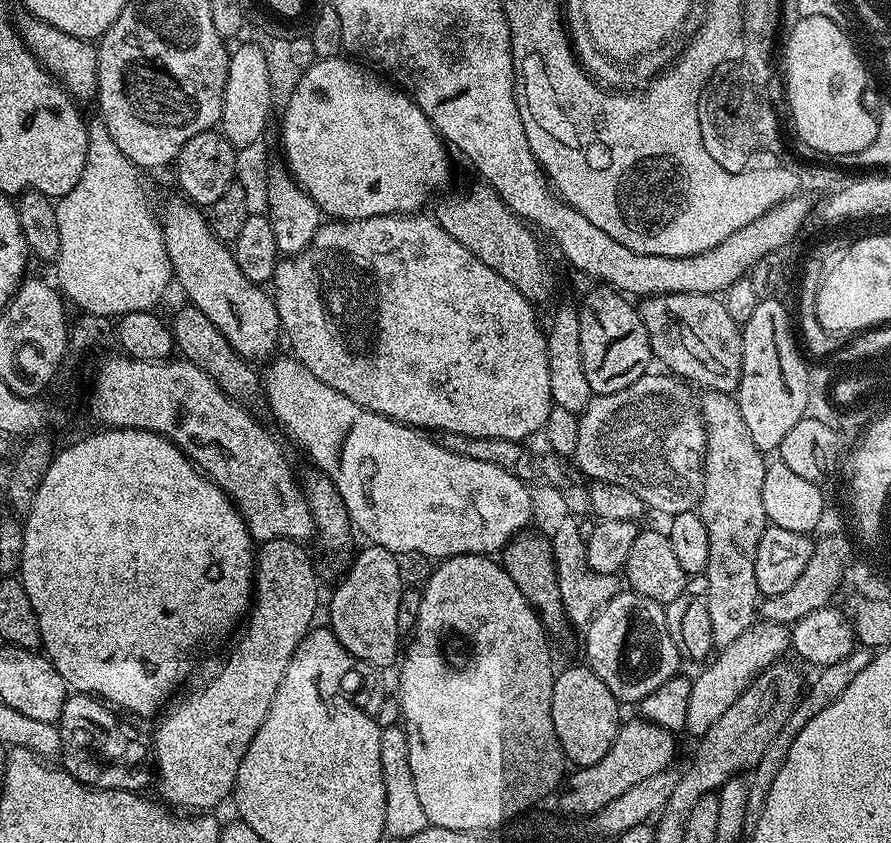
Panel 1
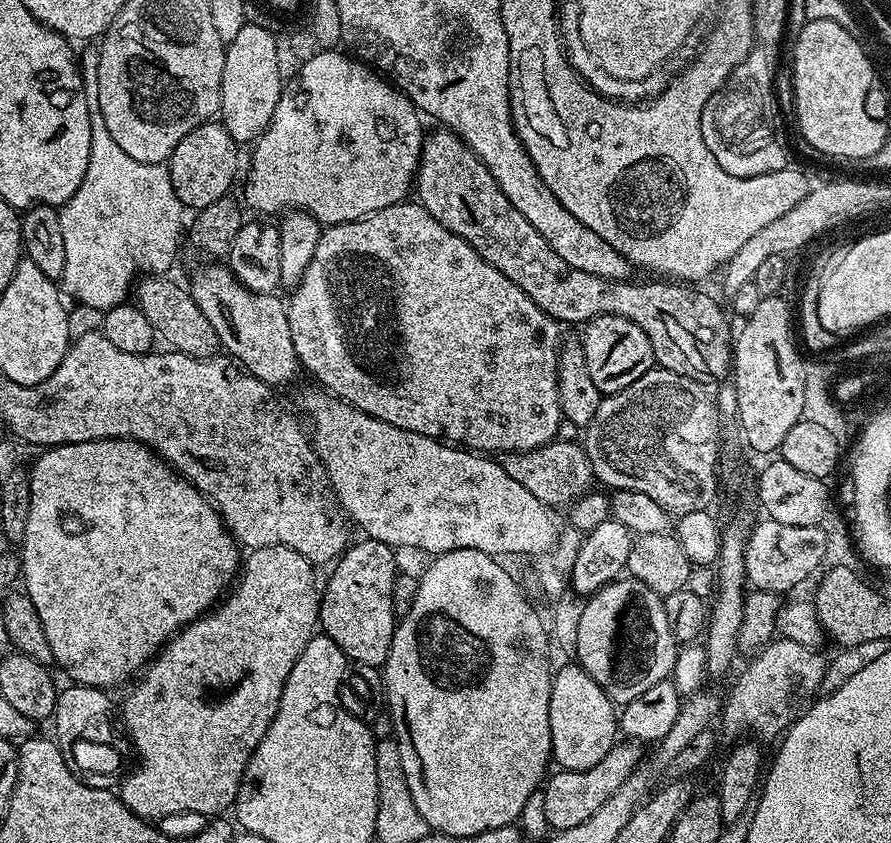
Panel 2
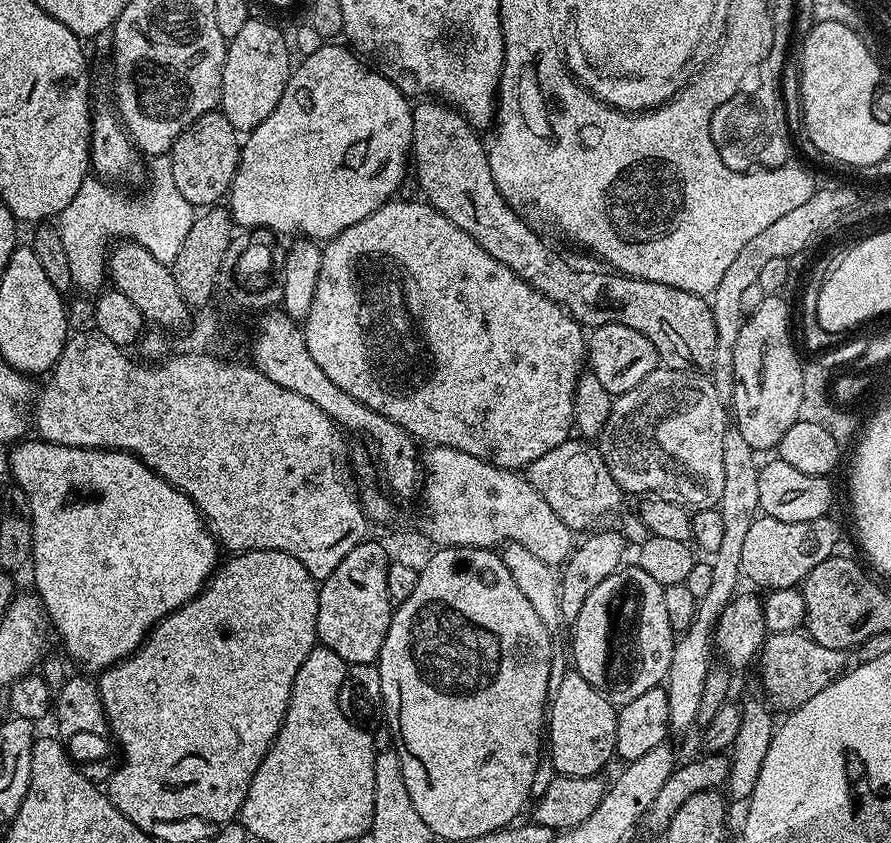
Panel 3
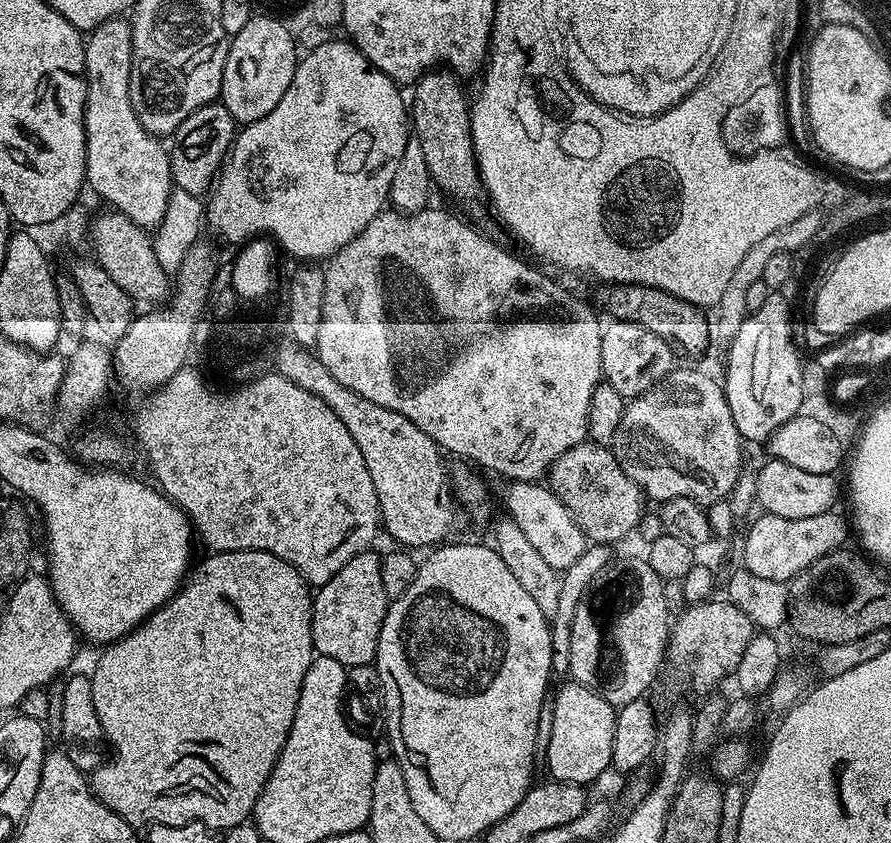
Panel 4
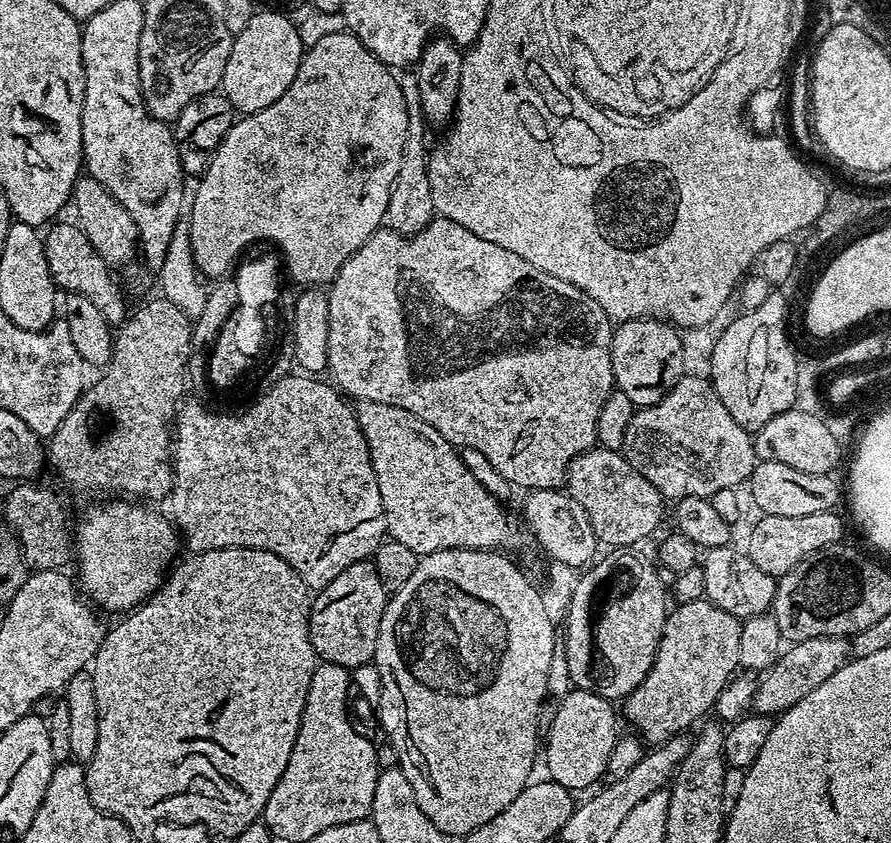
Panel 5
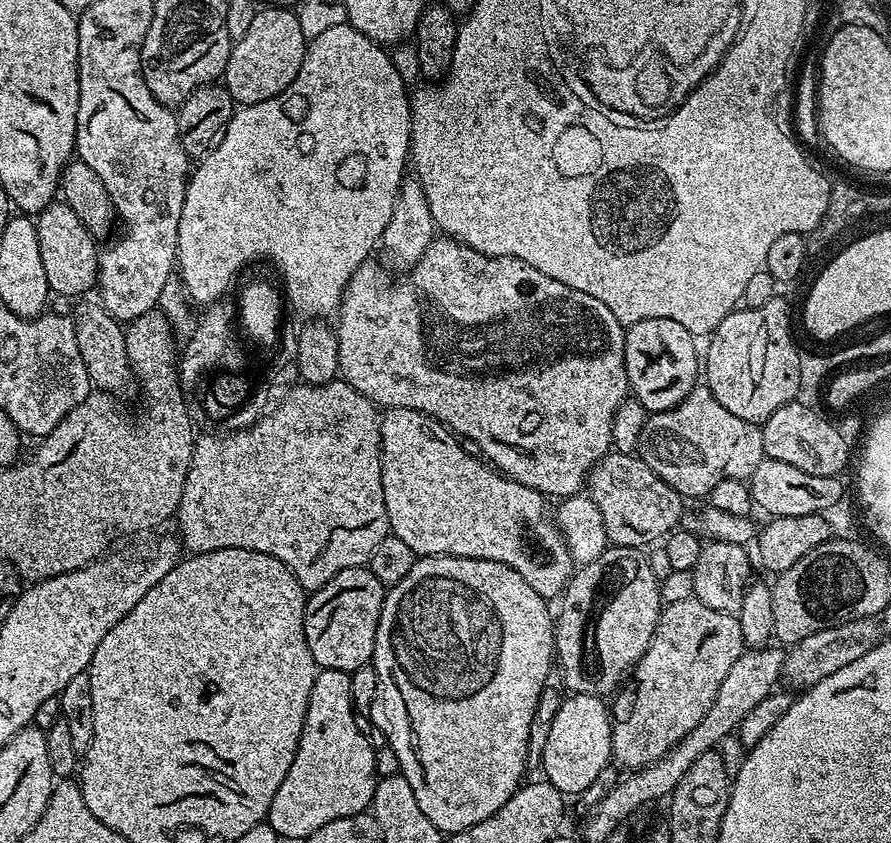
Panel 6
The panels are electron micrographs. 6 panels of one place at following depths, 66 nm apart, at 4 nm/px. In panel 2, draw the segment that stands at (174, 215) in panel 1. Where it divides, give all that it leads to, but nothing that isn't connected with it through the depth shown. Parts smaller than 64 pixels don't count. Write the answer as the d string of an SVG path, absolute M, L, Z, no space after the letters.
M212 262L209 268L204 268L196 277L193 278L192 284L190 283L190 291L194 302L198 302L198 310L202 310L202 314L206 314L206 322L210 322L210 326L214 326L214 334L220 339L220 347L225 353L239 367L243 368L245 372L248 372L254 378L258 378L264 384L270 384L273 386L279 386L279 384L288 384L296 375L301 375L302 369L300 367L300 359L296 353L296 347L294 346L294 338L290 336L290 322L288 321L288 309L283 299L279 300L279 295L270 292L255 292L250 290L246 286L242 286L242 282L238 282L238 278L227 266L220 262Z

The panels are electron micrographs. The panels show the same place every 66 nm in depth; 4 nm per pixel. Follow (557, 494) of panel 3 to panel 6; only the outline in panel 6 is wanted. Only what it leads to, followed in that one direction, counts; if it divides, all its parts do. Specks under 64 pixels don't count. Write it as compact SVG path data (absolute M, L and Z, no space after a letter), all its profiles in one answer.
M612 450L603 456L588 474L586 492L594 506L602 510L609 545L618 548L639 549L640 544L663 541L679 525L676 523L684 512L680 493L662 482L639 455L630 452Z

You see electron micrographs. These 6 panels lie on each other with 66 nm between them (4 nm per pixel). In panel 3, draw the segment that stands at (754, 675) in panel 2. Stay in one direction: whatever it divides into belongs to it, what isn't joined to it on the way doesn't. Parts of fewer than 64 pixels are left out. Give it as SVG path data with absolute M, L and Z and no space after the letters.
M803 631L773 632L760 649L759 687L773 709L791 710L810 702L814 694L826 690L838 677L843 676L850 667L849 653L845 650L830 650L830 646L818 646L812 637Z

